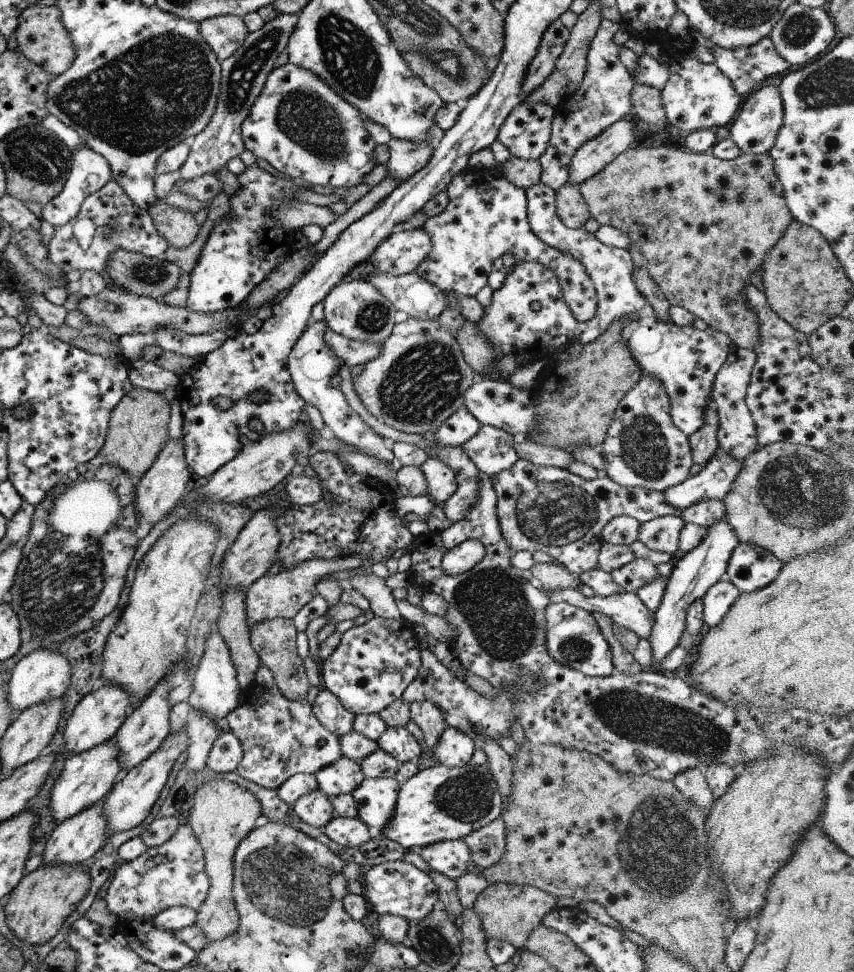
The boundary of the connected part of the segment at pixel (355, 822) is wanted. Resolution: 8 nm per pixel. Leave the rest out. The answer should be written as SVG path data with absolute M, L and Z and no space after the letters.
M334 815L325 826L323 826L325 836L333 840L335 844L346 848L359 847L369 836L367 825L361 822L358 817L345 818Z

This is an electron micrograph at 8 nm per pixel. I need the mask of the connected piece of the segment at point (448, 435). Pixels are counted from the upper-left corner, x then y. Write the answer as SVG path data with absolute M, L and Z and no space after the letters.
M461 406L435 432L435 440L441 446L461 446L479 430L480 424L465 407Z

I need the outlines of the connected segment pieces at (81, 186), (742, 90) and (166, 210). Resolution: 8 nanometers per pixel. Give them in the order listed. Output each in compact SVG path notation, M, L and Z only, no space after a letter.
M80 144L72 151L69 174L61 192L53 200L42 205L40 219L49 222L54 228L63 226L65 222L69 222L79 212L81 202L85 200L85 197L97 192L107 180L111 180L111 170L109 170L107 160L101 154L91 150L87 144Z
M690 30L689 35L696 42L696 46L705 46L709 48L714 58L715 66L726 76L733 87L733 90L737 92L737 96L747 96L751 92L755 92L761 84L771 79L771 76L779 78L785 73L785 70L789 68L790 64L785 62L773 46L769 37L761 38L757 44L753 46L747 46L747 48L736 48L736 50L727 50L719 48L715 44L711 44L709 40L705 40L703 36L699 36L697 32Z
M157 199L147 212L157 234L165 240L168 247L177 250L185 248L195 240L199 232L199 225L193 215L165 204L162 199Z

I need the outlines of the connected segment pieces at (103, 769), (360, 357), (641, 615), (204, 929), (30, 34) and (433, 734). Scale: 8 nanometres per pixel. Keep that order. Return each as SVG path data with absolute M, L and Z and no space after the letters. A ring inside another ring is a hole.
M113 737L105 740L103 744L97 744L89 750L85 750L85 752L72 754L64 762L59 776L55 778L55 782L51 786L51 796L49 796L51 820L59 823L95 802L100 803L121 776L121 770L120 764L117 762L117 748L115 748Z
M329 328L323 332L323 340L325 340L327 348L334 352L339 363L346 364L350 368L355 364L365 364L377 358L379 350L383 348L383 340L381 342L349 340Z
M563 588L563 592L553 592L549 594L549 600L565 600L568 604L581 606L589 614L599 612L605 614L612 622L631 630L637 638L648 638L652 626L652 614L643 606L636 593L615 593L609 598L583 598L581 594L573 592L571 588ZM557 594L557 598L555 596Z
M220 776L207 780L195 790L193 804L186 814L187 823L202 848L209 886L205 900L196 910L194 925L207 940L223 940L239 928L239 916L231 892L232 858L237 844L257 827L255 820L260 816L260 811L260 804L251 792L234 782L221 780Z
M50 3L35 4L28 6L17 18L18 23L15 27L15 40L17 45L15 50L23 54L27 60L39 64L50 77L65 72L65 69L75 58L75 48L71 44L71 38L67 30L63 28L59 20L59 10L57 6Z
M429 700L409 703L408 709L410 720L421 730L423 742L427 748L432 749L437 744L439 735L447 727L441 710L435 704L431 704Z

